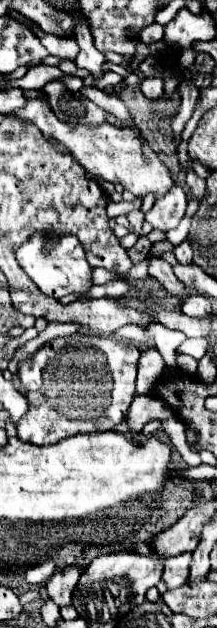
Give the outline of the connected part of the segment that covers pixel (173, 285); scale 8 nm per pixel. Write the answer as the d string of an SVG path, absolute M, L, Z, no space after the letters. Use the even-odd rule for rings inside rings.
M147 257L149 259L149 275L157 279L169 293L173 295L183 295L183 283L175 277L173 269L169 263L165 263L159 257Z

